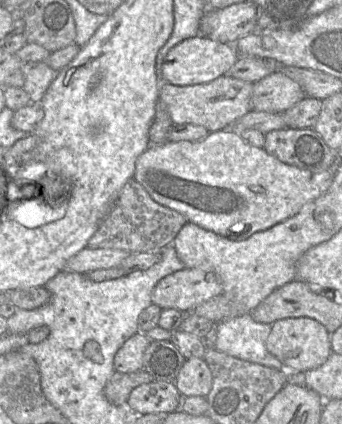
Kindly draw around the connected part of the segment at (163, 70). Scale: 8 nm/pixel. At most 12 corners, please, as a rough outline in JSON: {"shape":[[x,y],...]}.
{"shape":[[202,35],[167,53],[160,81],[208,83],[228,73],[240,54]]}

